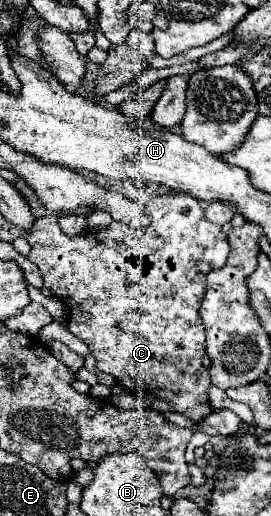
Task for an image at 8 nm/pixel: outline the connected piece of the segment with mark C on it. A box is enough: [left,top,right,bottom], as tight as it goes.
[25,192,229,424]

